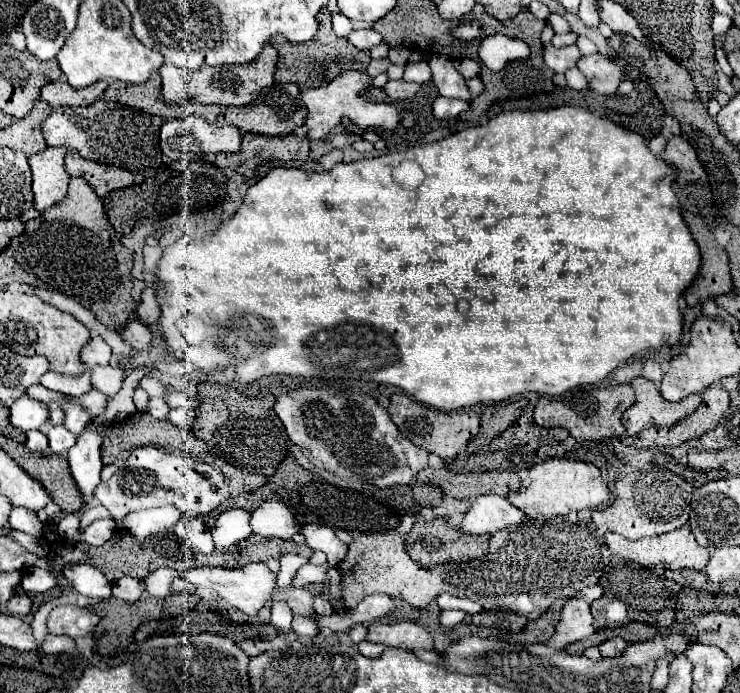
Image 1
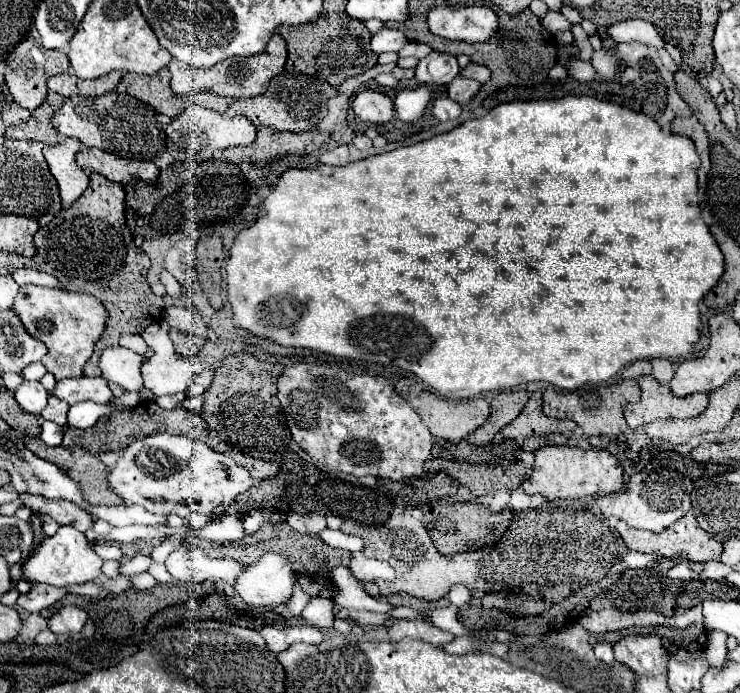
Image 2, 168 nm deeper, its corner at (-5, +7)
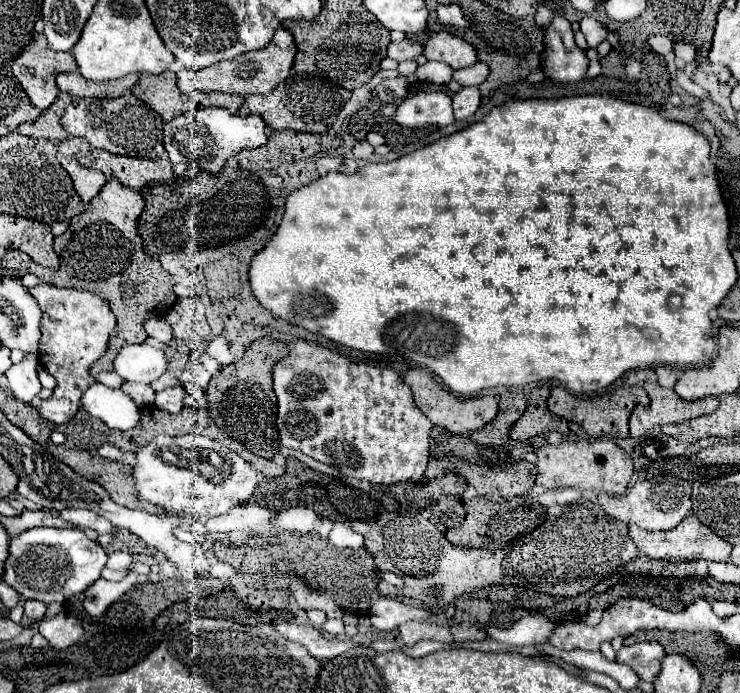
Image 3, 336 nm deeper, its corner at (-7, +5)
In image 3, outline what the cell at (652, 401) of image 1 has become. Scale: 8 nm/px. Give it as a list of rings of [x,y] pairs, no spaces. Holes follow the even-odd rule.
[[[645,383],[643,389],[647,391],[651,403],[649,407],[635,407],[629,429],[631,437],[639,437],[653,427],[661,427],[665,423],[683,423],[707,413],[713,413],[719,407],[719,399],[707,397],[697,401],[683,401],[675,395],[673,389],[659,387],[657,383]]]

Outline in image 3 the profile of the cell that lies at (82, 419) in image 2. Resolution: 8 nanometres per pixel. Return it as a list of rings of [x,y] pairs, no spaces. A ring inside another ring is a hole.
[[[93,383],[81,397],[85,411],[91,417],[101,419],[111,429],[127,431],[141,419],[139,405],[121,389],[111,389],[101,383]]]

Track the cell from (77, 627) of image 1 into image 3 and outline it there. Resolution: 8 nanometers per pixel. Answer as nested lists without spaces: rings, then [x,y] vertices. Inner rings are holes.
[[[57,613],[39,621],[39,633],[49,641],[53,649],[67,649],[83,635],[81,621],[69,613]]]

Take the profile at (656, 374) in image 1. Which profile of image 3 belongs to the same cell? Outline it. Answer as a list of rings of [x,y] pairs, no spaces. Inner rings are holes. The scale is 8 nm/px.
[[[659,365],[659,367],[655,367],[655,373],[657,373],[657,383],[661,387],[667,387],[667,389],[675,387],[677,375],[679,375],[679,371],[675,367],[671,367],[671,365]]]

